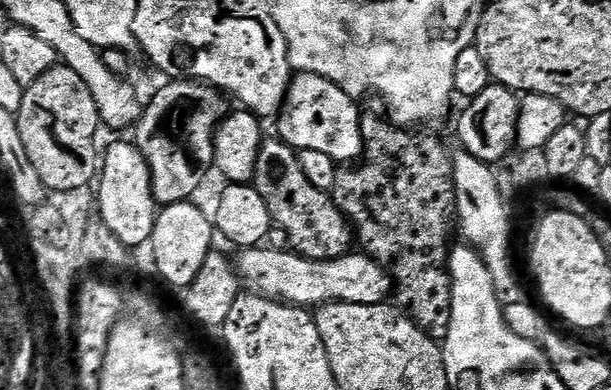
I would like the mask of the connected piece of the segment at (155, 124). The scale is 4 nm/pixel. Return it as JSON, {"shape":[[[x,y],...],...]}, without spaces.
{"shape":[[[174,78],[155,94],[149,101],[145,101],[142,116],[133,129],[133,143],[142,151],[142,157],[150,167],[152,178],[152,190],[154,199],[159,205],[181,204],[189,201],[190,196],[206,180],[206,175],[214,168],[214,133],[217,132],[219,124],[228,115],[227,97],[223,93],[213,89],[208,84],[197,80],[185,78]]]}

